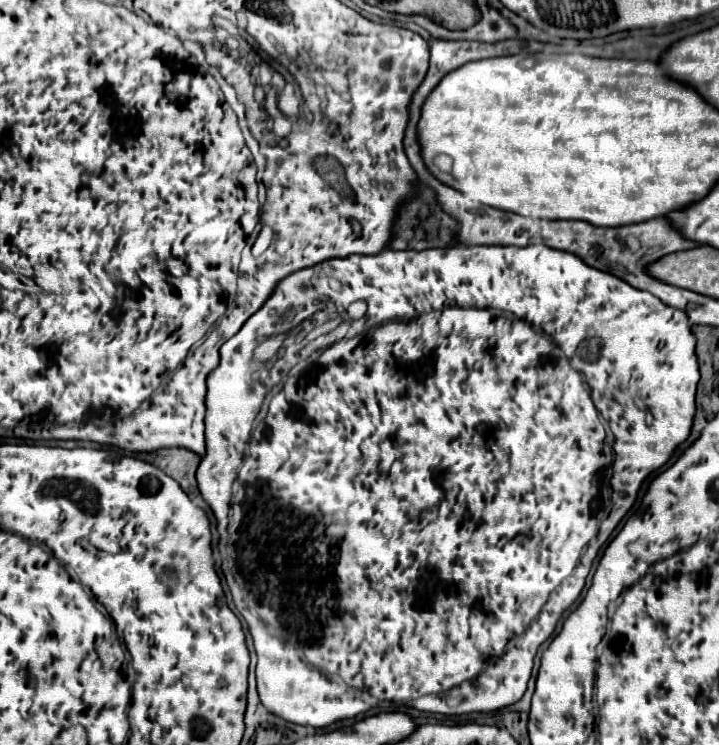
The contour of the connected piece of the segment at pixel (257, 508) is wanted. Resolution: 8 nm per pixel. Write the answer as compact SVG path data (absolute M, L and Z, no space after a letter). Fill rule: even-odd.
M453 245L453 247L439 247L439 249L423 249L423 251L393 251L393 249L387 249L387 251L381 251L379 255L351 255L351 257L343 257L343 259L329 259L329 261L323 261L315 267L309 267L309 269L303 269L303 271L297 271L293 275L289 275L287 279L283 279L277 289L275 289L275 295L271 295L271 299L267 299L267 303L251 317L247 319L247 323L243 325L243 331L239 331L239 335L235 335L235 339L229 339L225 345L223 345L223 351L221 351L221 363L215 371L211 371L211 375L207 377L207 397L205 397L205 407L207 407L207 413L205 413L204 424L205 424L205 457L201 459L201 465L196 471L196 481L198 490L201 491L201 497L207 501L207 505L213 509L215 517L217 517L217 531L221 533L221 541L219 541L219 551L221 551L221 559L223 559L223 573L225 573L225 579L227 579L227 585L231 589L231 595L233 595L233 603L235 607L239 609L239 613L243 615L243 619L247 621L249 625L249 633L253 637L253 643L255 643L255 653L257 653L257 691L259 691L259 699L261 703L267 707L267 711L271 711L273 715L281 717L281 719L287 719L289 723L299 723L299 725L311 725L311 727L328 727L335 721L341 721L341 719L349 719L349 717L355 717L357 713L363 713L371 707L377 707L385 701L393 701L393 703L417 703L419 707L415 709L423 709L423 711L431 711L431 713L443 713L443 715L463 715L463 713L473 713L473 711L495 711L495 709L501 709L501 707L509 707L513 705L515 701L519 701L527 689L527 681L531 677L531 669L533 669L533 659L537 655L537 649L541 643L545 643L551 633L555 631L555 625L559 621L559 617L563 615L563 611L567 611L575 599L579 597L581 589L585 587L585 577L591 569L591 563L593 559L597 557L597 551L601 549L601 545L609 539L609 535L615 531L615 527L619 525L619 521L627 515L627 511L633 507L635 499L637 499L637 493L641 489L641 483L647 479L647 475L659 467L663 467L671 453L675 451L675 447L679 443L683 443L689 433L691 433L691 425L693 425L693 415L695 415L695 391L697 391L697 383L699 383L699 363L697 363L697 355L695 355L695 335L691 331L691 321L687 319L687 313L675 309L675 307L669 307L665 305L661 299L655 299L655 295L647 293L647 291L639 291L635 287L631 287L629 283L623 283L619 279L615 279L615 275L607 275L603 271L595 271L595 267L587 267L587 263L583 263L581 259L575 259L575 255L567 255L563 251L551 251L547 247L539 247L539 245L531 245L531 247L499 247L499 245L473 245L473 247L465 247L465 245ZM321 297L327 297L331 299L337 307L349 307L353 301L365 301L367 303L367 331L371 329L377 329L377 335L359 335L351 338L351 320L348 317L344 317L343 322L325 335L325 344L328 345L315 365L303 365L303 367L295 367L297 373L291 373L291 377L285 381L285 389L281 391L281 395L275 395L269 403L269 411L267 411L267 417L265 419L271 419L269 427L271 427L271 439L259 439L259 445L261 447L271 447L271 453L257 453L251 449L251 439L249 439L249 431L251 431L251 425L253 425L253 419L257 417L259 409L261 409L261 403L267 395L267 389L265 387L251 387L251 377L253 373L257 371L259 363L253 359L253 351L255 347L259 345L261 339L257 337L271 337L271 335L279 335L279 333L285 333L289 331L291 327L299 325L299 321L303 321L305 317L313 315L317 311L317 307L321 307ZM585 341L585 357L581 357L581 371L577 371L573 365L571 365L571 359L577 353L579 345ZM307 387L311 387L311 403L303 403L303 399L307 399L307 395L303 395L303 391L307 391ZM299 403L303 403L303 423L299 423ZM599 413L609 421L609 427L615 435L615 475L611 477L611 487L613 487L613 495L611 495L611 501L613 501L613 507L607 515L605 521L601 521L599 525L595 525L595 513L599 511L599 507L603 505L603 495L601 495L601 487L605 485L601 475L607 475L607 463L609 459L605 457L603 453L603 447L605 447L605 427L601 425L601 419L599 419ZM271 609L277 613L277 621L279 621L279 635L271 635ZM335 677L341 679L341 683L335 683Z

